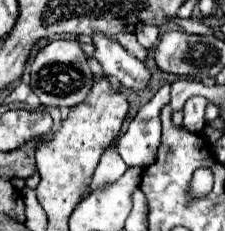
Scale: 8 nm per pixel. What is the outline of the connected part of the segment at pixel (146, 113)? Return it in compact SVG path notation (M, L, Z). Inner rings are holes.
M170 82L144 104L132 118L124 136L118 138L118 152L128 166L146 168L154 162L160 144L160 108L170 100Z

